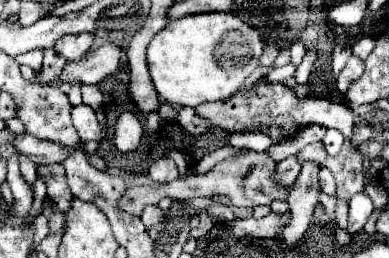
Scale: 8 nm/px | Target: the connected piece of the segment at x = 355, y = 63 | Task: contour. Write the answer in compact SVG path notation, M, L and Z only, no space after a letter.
M350 57L348 63L346 63L346 67L344 67L344 69L340 71L340 75L336 77L336 87L338 87L338 91L340 91L340 93L346 93L348 85L350 85L354 79L358 79L358 77L362 75L362 71L364 71L364 61L358 59L358 57Z

